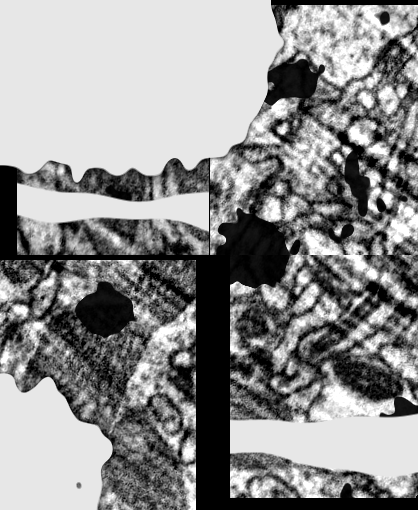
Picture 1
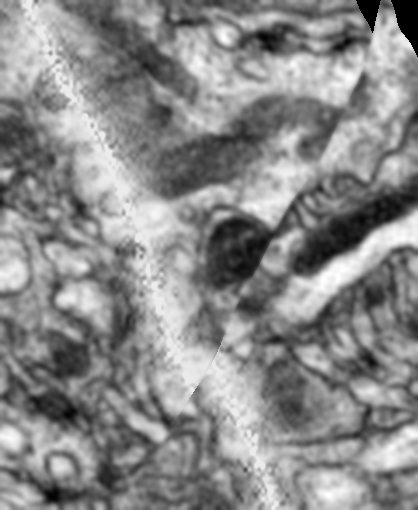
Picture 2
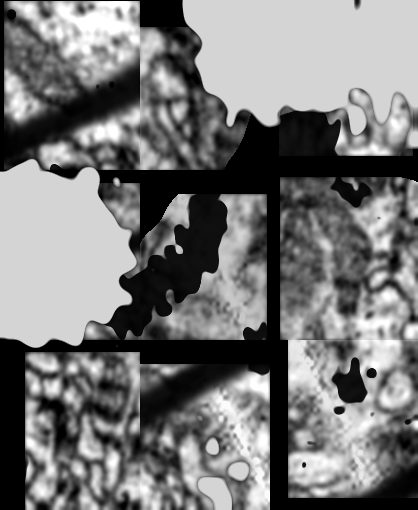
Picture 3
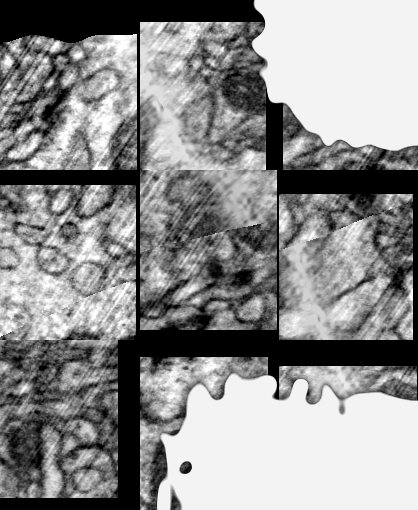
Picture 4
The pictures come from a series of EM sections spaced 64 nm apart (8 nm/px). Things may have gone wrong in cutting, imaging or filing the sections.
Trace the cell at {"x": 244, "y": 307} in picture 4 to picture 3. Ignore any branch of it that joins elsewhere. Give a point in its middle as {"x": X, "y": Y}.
{"x": 303, "y": 438}

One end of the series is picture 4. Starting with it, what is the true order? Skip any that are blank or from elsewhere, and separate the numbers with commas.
4, 3, 2, 1

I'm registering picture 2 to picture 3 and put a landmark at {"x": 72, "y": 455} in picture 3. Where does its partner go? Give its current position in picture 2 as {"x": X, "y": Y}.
{"x": 81, "y": 421}

